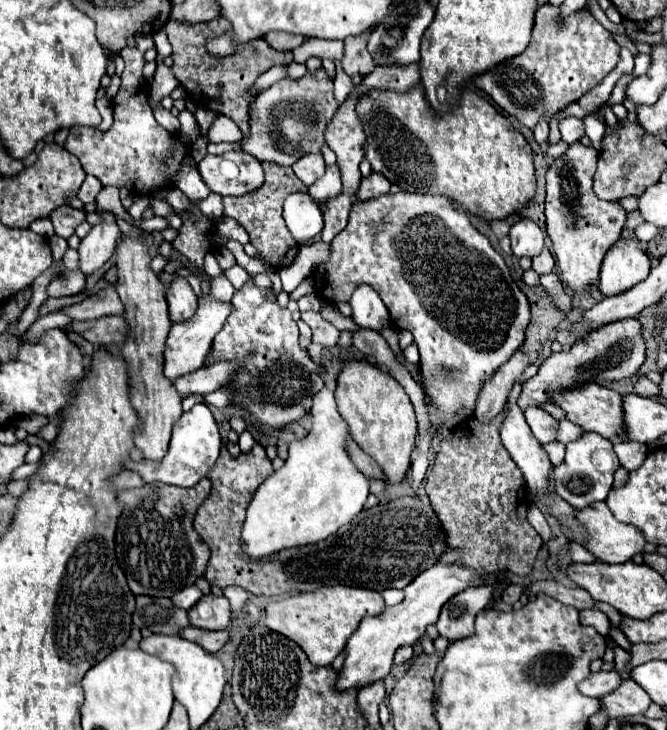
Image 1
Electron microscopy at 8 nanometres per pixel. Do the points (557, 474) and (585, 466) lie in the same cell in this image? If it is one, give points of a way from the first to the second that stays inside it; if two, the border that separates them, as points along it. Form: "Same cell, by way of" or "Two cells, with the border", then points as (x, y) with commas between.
Same cell, by way of (571, 470)

